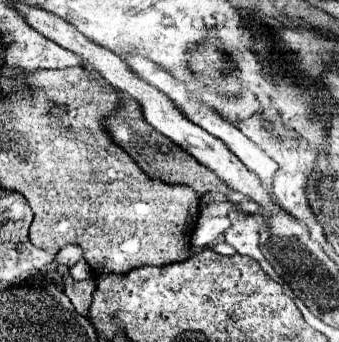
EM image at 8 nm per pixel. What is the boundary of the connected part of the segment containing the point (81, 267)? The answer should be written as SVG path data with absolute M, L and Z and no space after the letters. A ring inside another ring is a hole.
M81 259L76 264L68 267L68 276L70 276L72 280L76 280L76 282L93 279L92 270L84 259Z

